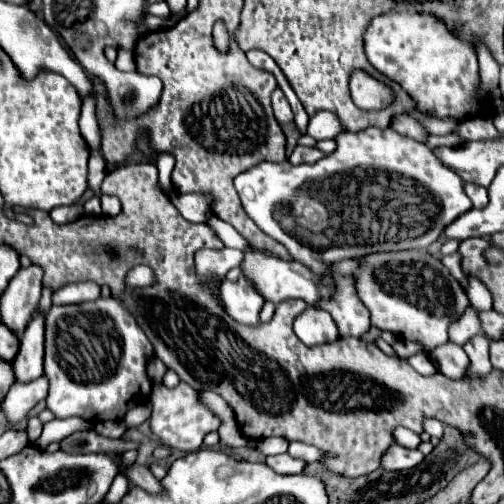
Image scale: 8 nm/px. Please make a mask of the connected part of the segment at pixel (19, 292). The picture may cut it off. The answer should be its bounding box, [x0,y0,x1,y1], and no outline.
[1,264,43,334]

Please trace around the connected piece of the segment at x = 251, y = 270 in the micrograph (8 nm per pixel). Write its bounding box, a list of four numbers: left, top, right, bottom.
[241,252,335,304]

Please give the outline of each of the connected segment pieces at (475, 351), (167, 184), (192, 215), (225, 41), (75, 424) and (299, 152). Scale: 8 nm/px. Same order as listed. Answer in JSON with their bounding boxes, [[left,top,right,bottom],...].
[[463,334,491,376],[157,153,175,194],[171,194,215,222],[213,21,231,52],[37,418,91,448],[289,146,325,164]]

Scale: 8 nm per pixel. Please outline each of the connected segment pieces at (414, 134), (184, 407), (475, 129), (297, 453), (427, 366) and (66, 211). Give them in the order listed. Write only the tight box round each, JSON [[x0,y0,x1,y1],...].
[[391,114,427,142],[150,382,221,452],[453,118,501,140],[289,442,325,462],[409,354,437,376],[51,204,84,224]]

